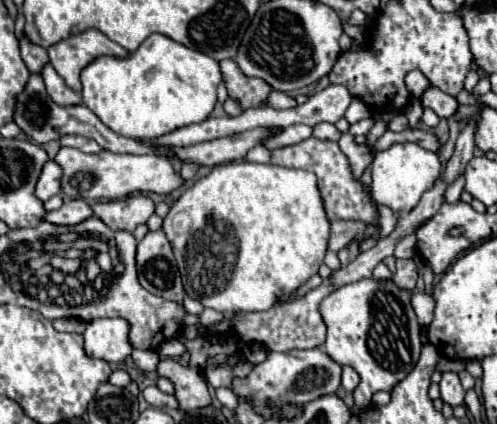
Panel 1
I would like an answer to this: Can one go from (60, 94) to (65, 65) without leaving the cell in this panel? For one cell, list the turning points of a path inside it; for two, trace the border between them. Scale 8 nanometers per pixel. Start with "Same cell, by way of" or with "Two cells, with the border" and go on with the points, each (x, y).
Two cells, with the border (49, 64), (55, 67), (58, 75), (62, 77), (70, 89), (73, 89), (76, 93), (81, 93)

